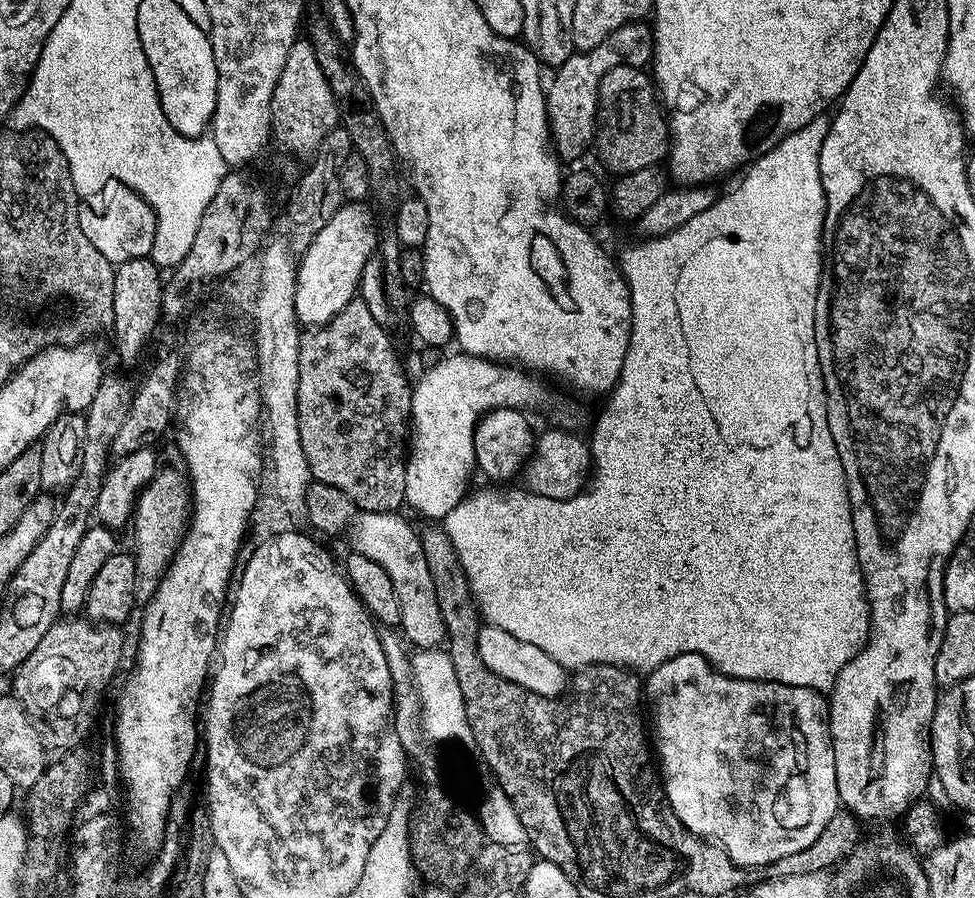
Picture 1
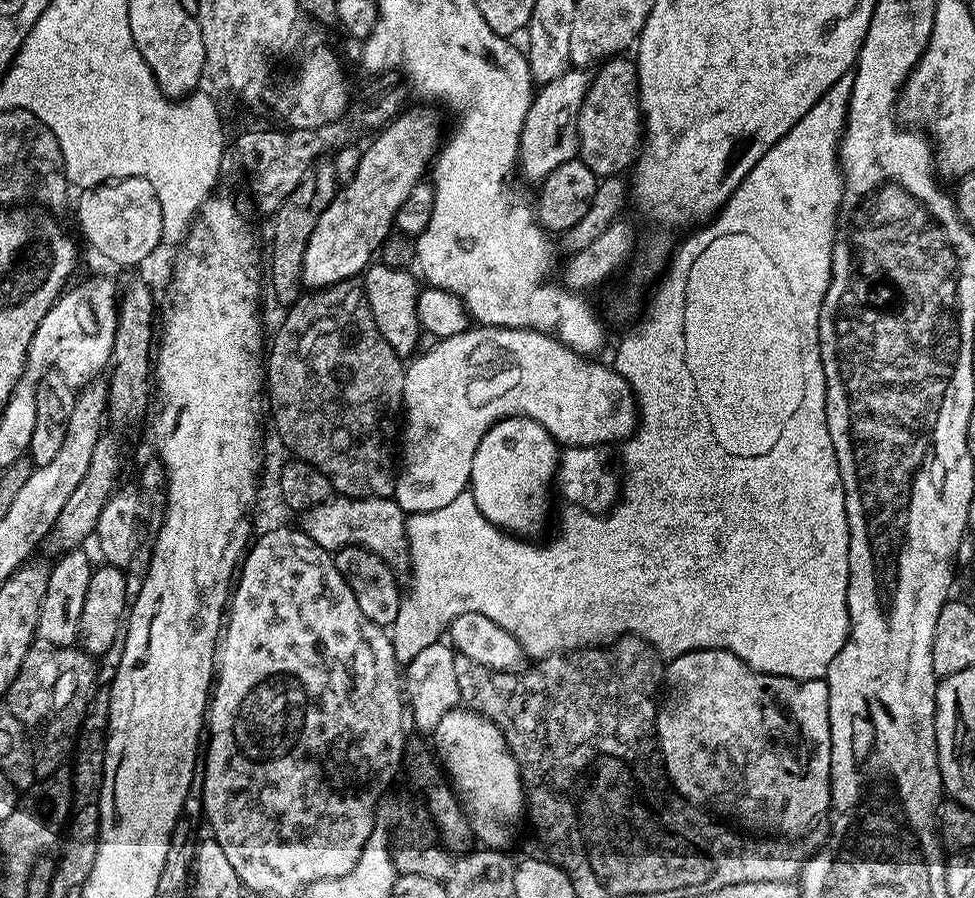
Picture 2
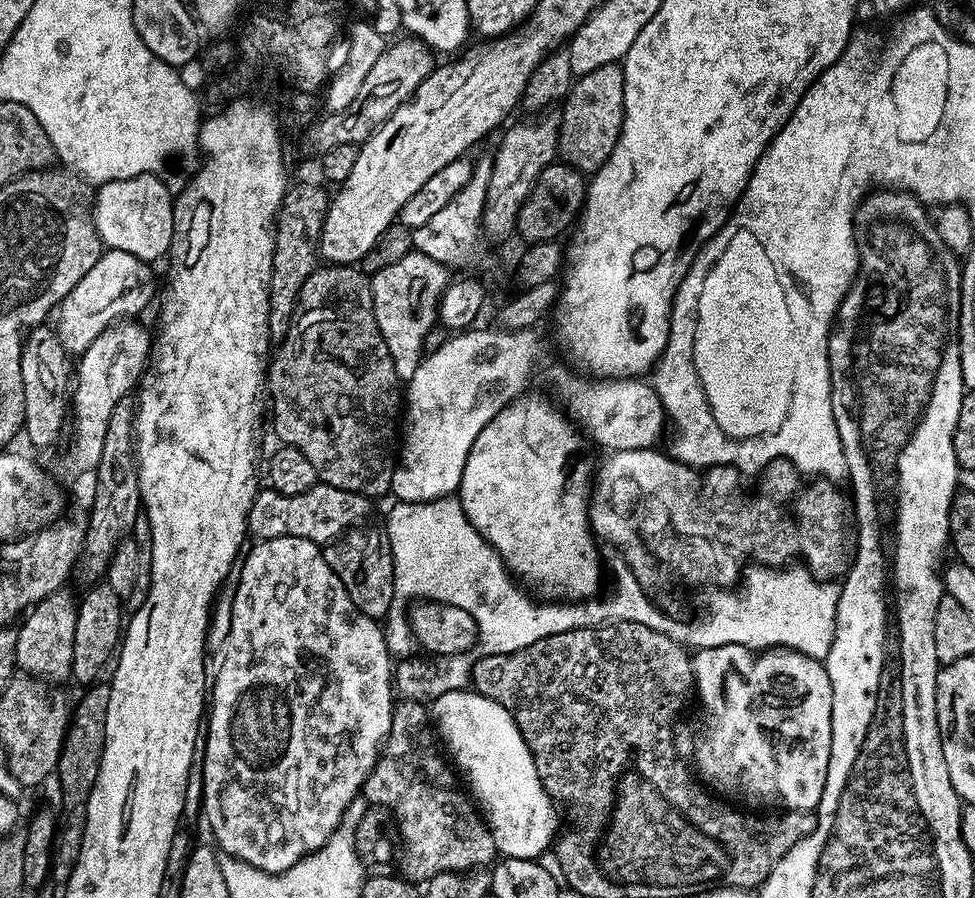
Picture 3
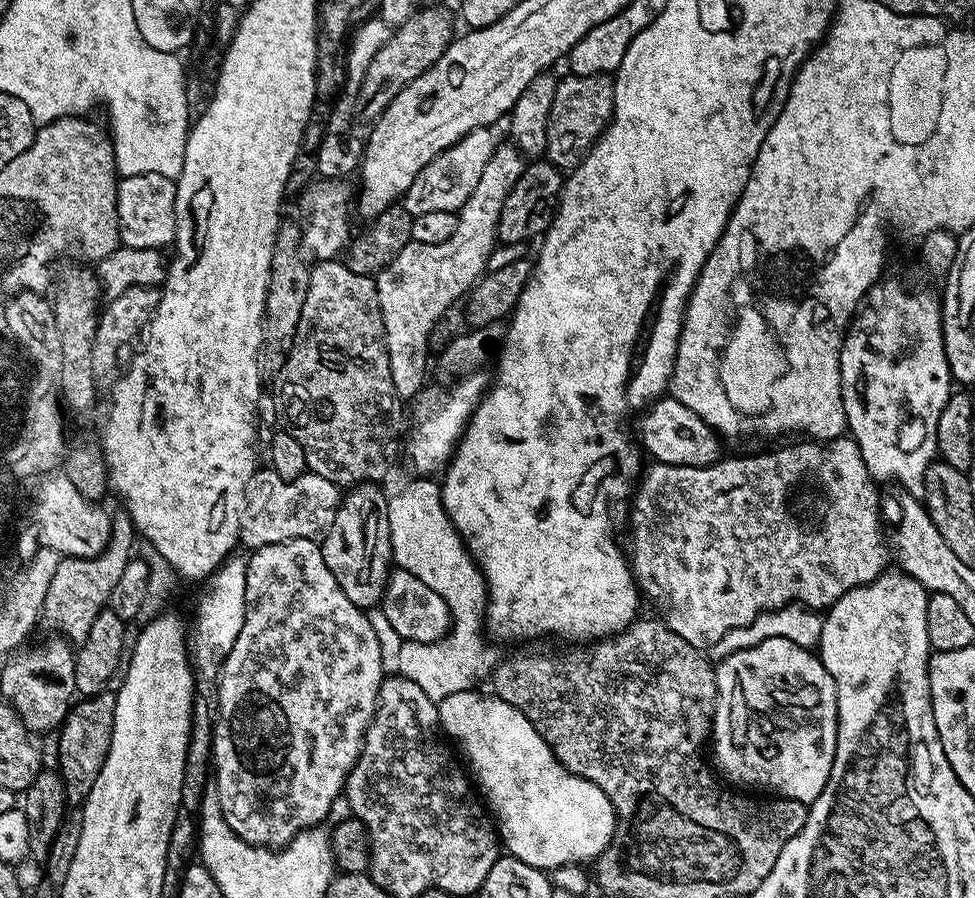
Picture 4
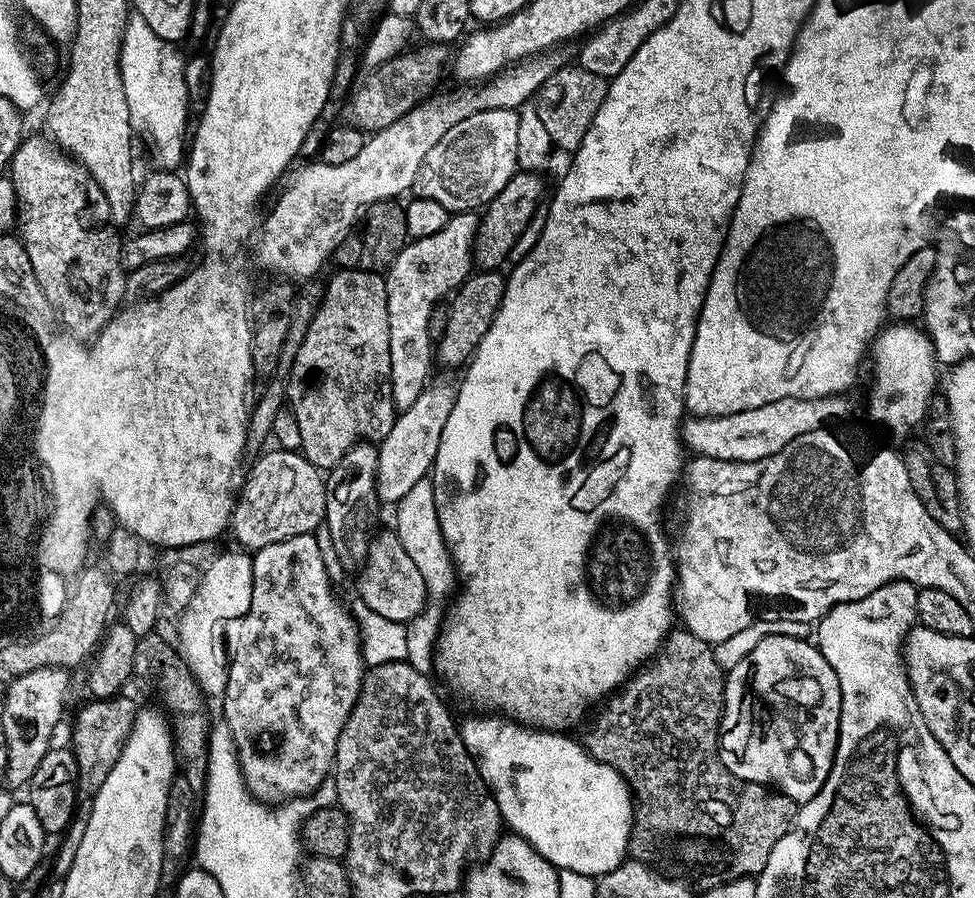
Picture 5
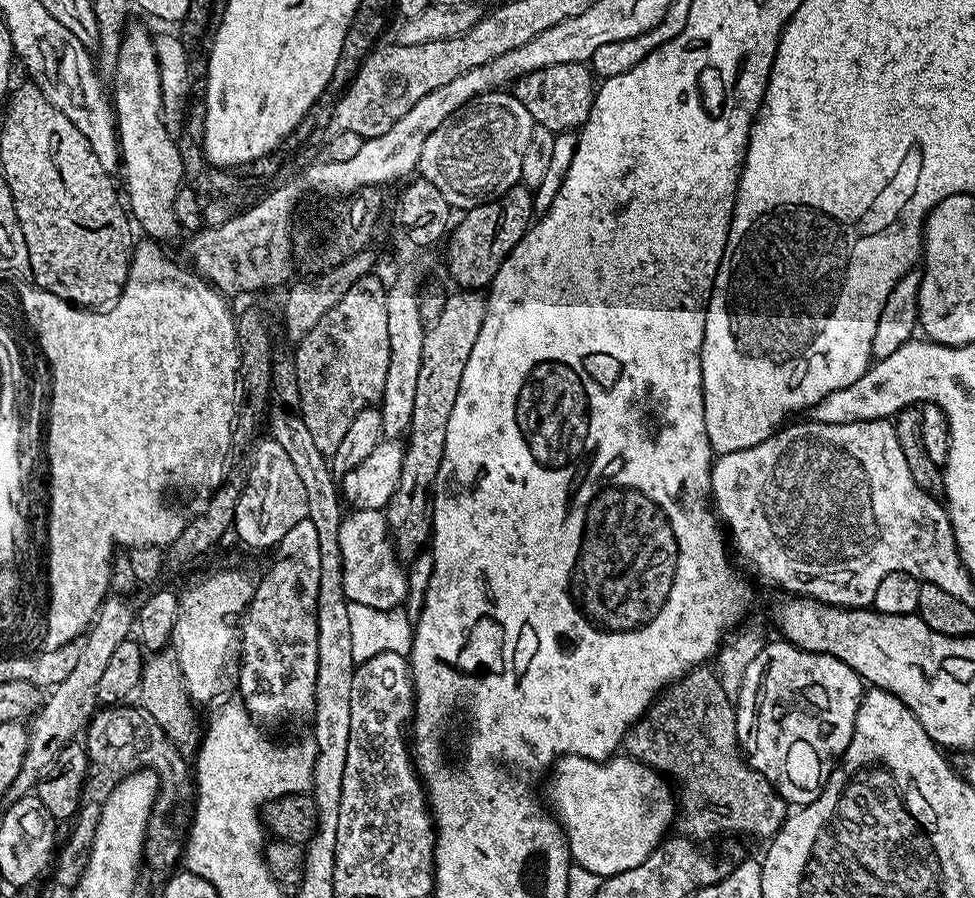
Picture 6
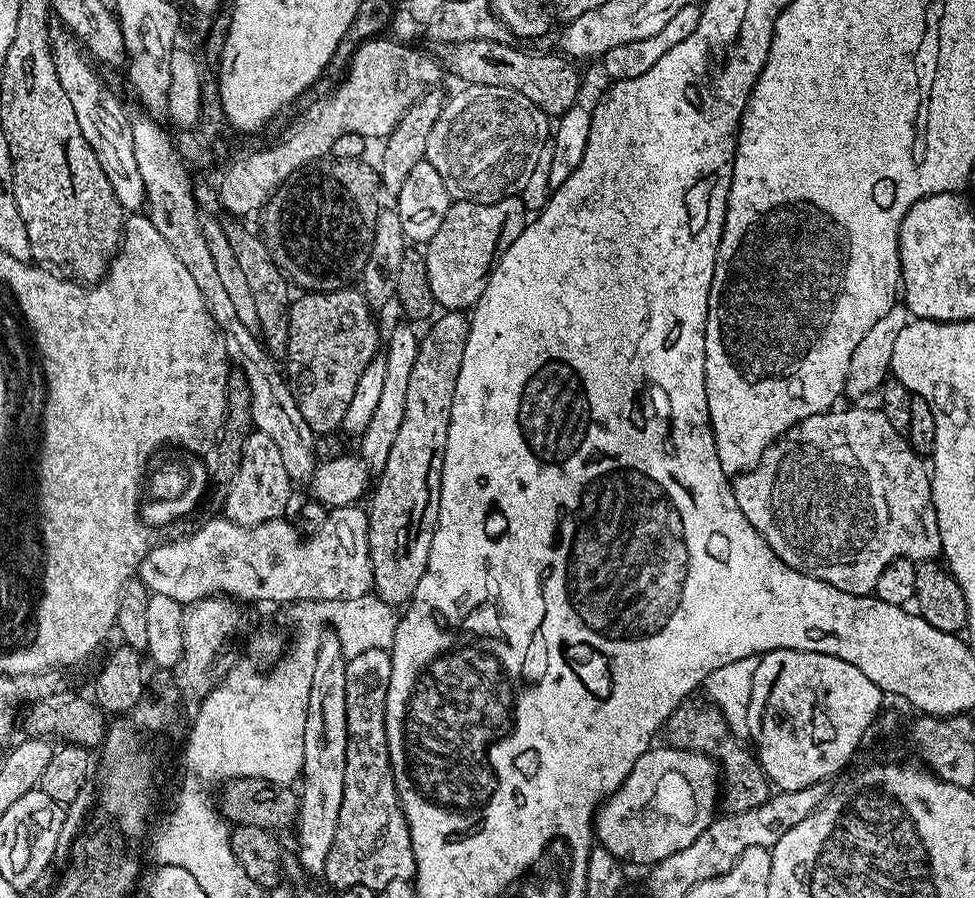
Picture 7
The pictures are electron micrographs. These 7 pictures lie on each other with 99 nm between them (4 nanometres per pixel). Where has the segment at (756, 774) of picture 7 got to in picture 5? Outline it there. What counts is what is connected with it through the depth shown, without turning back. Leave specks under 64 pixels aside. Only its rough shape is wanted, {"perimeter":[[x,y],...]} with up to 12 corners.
{"perimeter":[[673,631],[588,755],[638,761],[628,856],[759,877],[797,801],[720,757],[726,672]]}

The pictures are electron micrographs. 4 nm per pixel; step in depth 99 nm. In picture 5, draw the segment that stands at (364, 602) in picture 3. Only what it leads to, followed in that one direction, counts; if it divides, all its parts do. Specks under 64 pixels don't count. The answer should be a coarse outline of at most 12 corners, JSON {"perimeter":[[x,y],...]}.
{"perimeter":[[358,442],[326,476],[324,524],[345,573],[367,559],[379,454]]}

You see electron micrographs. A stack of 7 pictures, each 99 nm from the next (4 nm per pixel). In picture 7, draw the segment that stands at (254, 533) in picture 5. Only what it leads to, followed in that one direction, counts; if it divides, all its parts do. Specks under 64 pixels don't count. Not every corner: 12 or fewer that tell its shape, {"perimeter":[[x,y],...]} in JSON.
{"perimeter":[[252,431],[223,515],[242,526],[279,520],[294,482],[282,453]]}

